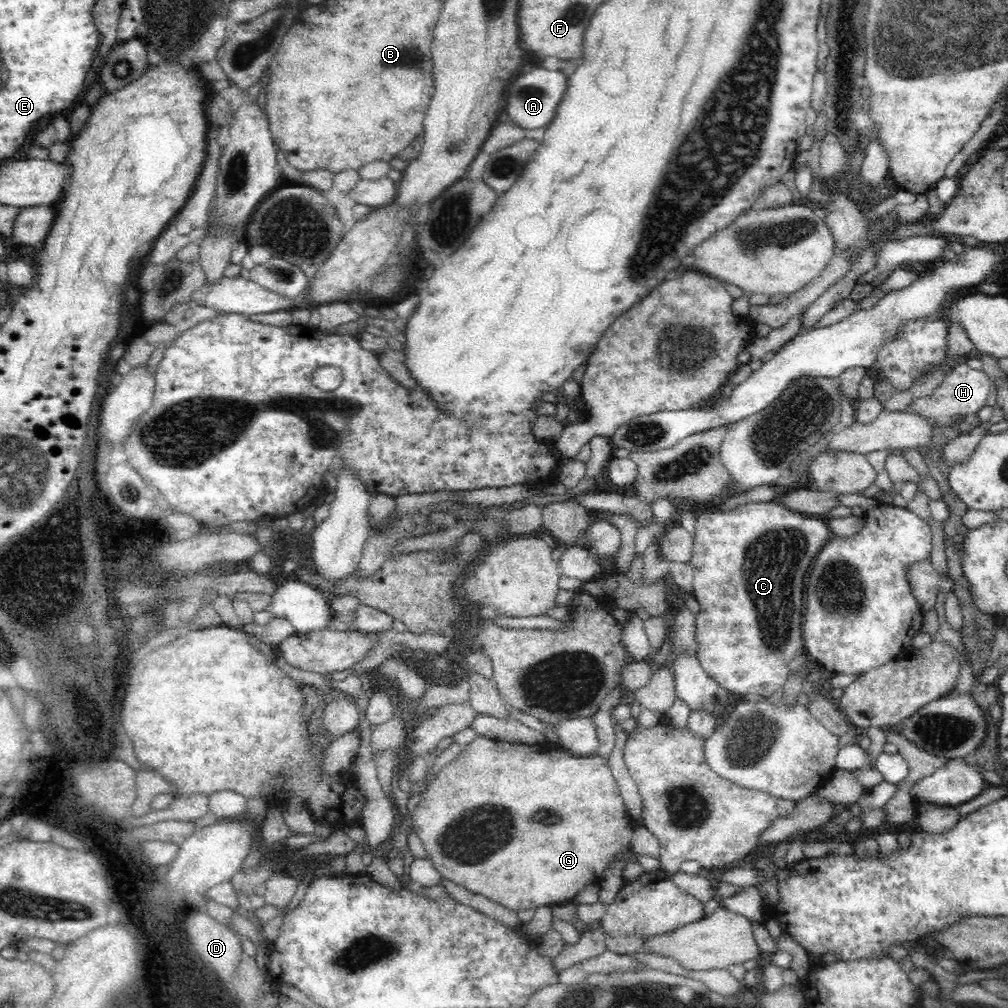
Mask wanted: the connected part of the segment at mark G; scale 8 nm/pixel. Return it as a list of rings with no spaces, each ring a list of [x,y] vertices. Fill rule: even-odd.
[[[478,737],[457,754],[439,775],[428,785],[422,800],[409,819],[409,824],[420,837],[422,845],[427,852],[428,860],[443,878],[452,880],[458,886],[464,886],[466,890],[474,894],[482,894],[506,906],[508,910],[518,913],[519,910],[537,910],[540,906],[565,904],[570,902],[584,886],[598,883],[604,876],[604,868],[610,864],[610,860],[620,852],[632,852],[631,839],[635,823],[630,818],[623,799],[619,794],[619,786],[612,775],[608,760],[598,756],[574,756],[573,753],[557,748],[553,745],[534,744],[524,745],[521,743],[509,743],[507,741],[496,741],[487,737]]]

